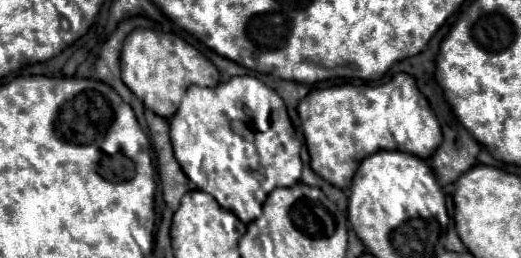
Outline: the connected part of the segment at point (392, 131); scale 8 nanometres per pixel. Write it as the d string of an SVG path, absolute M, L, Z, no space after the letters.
M404 72L382 86L344 84L312 90L298 104L298 114L312 170L342 190L350 188L358 164L378 150L410 152L426 160L442 142L442 132L428 100L418 90L416 80Z

